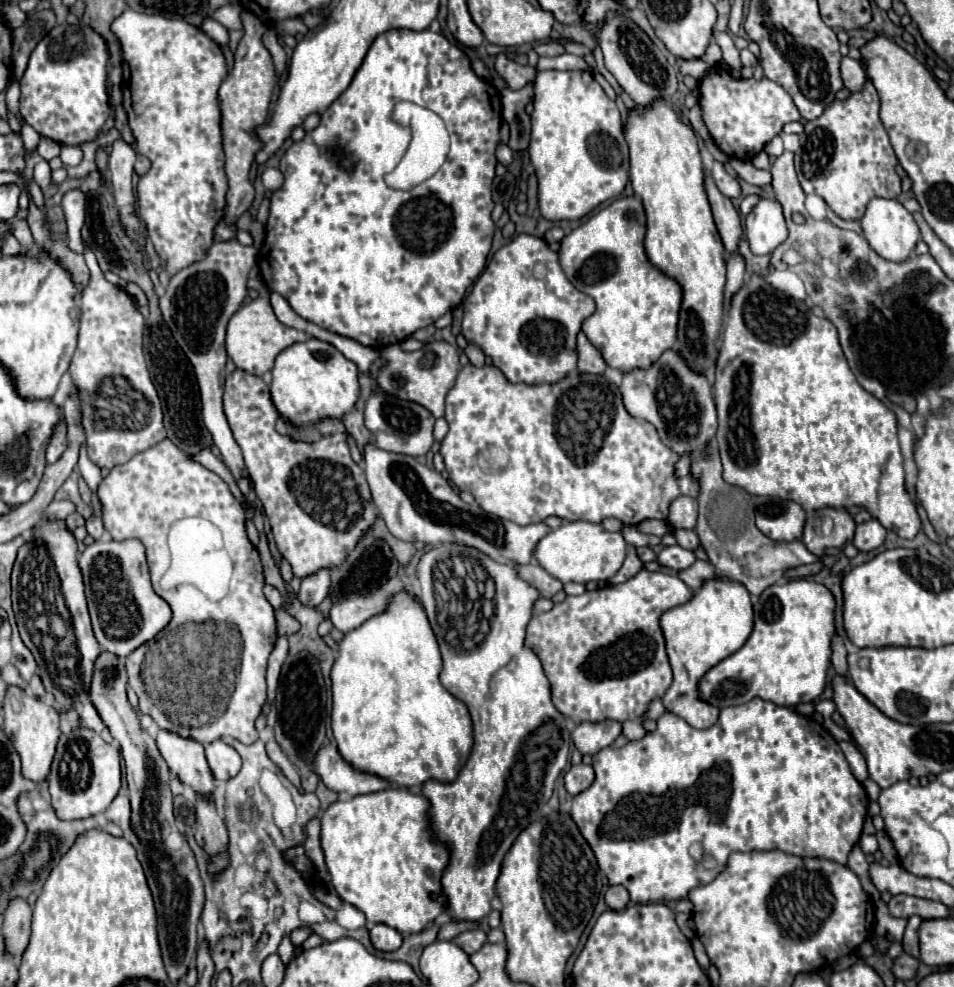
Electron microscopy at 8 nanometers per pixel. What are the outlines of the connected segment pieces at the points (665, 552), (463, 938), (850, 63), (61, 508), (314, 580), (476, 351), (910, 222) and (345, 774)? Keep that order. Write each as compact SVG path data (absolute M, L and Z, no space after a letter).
M680 545L664 547L664 549L656 555L656 563L658 563L658 565L668 567L668 569L674 569L674 571L688 569L694 561L696 561L694 553L688 551L688 549L682 549Z
M472 929L472 931L466 931L466 933L460 933L454 943L458 943L466 953L476 953L486 941L486 931L484 929Z
M844 57L840 71L842 71L842 79L844 79L846 89L850 89L852 93L858 93L860 89L864 89L864 85L866 85L866 73L864 73L860 61Z
M52 501L48 505L48 509L44 511L44 517L46 519L66 519L74 511L76 511L76 507L72 501Z
M320 569L312 577L302 579L302 587L298 591L298 599L304 607L316 607L324 601L330 587L330 571Z
M468 343L468 347L464 349L464 353L468 355L468 359L470 359L472 365L476 365L476 367L482 367L484 365L484 353L482 353L482 349L478 345Z
M878 197L872 199L866 207L866 213L860 223L862 223L862 233L868 241L868 245L880 257L884 257L888 261L896 261L896 263L906 261L920 239L920 231L918 231L916 221L896 199L878 199Z
M334 741L318 749L312 769L324 781L324 785L336 793L346 791L348 795L362 795L362 793L374 793L390 787L388 781L376 775L360 773L352 765L348 765L338 753L338 747Z

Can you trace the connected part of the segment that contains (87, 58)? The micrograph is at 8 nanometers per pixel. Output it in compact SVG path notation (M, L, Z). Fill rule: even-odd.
M58 25L30 55L28 67L20 79L20 113L40 135L50 137L60 145L94 141L110 117L106 77L106 41L86 25Z

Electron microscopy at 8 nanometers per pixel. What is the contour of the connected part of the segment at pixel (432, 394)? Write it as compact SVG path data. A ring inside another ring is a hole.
M430 341L424 349L408 353L402 351L400 345L388 345L380 351L380 355L386 359L386 365L382 365L376 375L378 389L396 395L400 399L420 403L434 417L444 417L444 397L448 389L452 389L460 369L456 347L448 345L446 341Z

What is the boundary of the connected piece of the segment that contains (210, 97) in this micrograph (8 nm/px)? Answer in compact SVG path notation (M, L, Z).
M126 9L110 25L122 49L122 93L128 125L134 135L134 147L152 161L152 169L138 181L138 213L148 227L156 253L166 261L168 275L202 259L212 245L214 227L224 215L228 179L224 173L224 151L220 133L218 87L226 77L226 59L222 49L206 37L200 27L162 15L146 15Z

